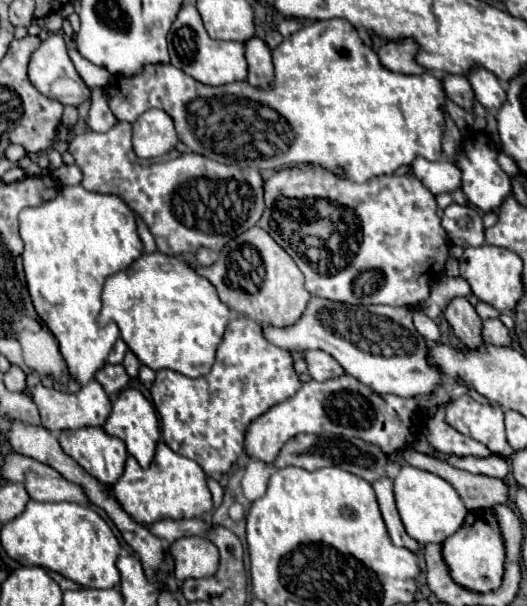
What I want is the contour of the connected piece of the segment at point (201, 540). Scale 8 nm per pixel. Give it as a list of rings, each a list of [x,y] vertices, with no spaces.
[[[182,537],[170,545],[170,553],[176,561],[174,573],[182,581],[212,577],[220,565],[218,549],[206,537]]]

